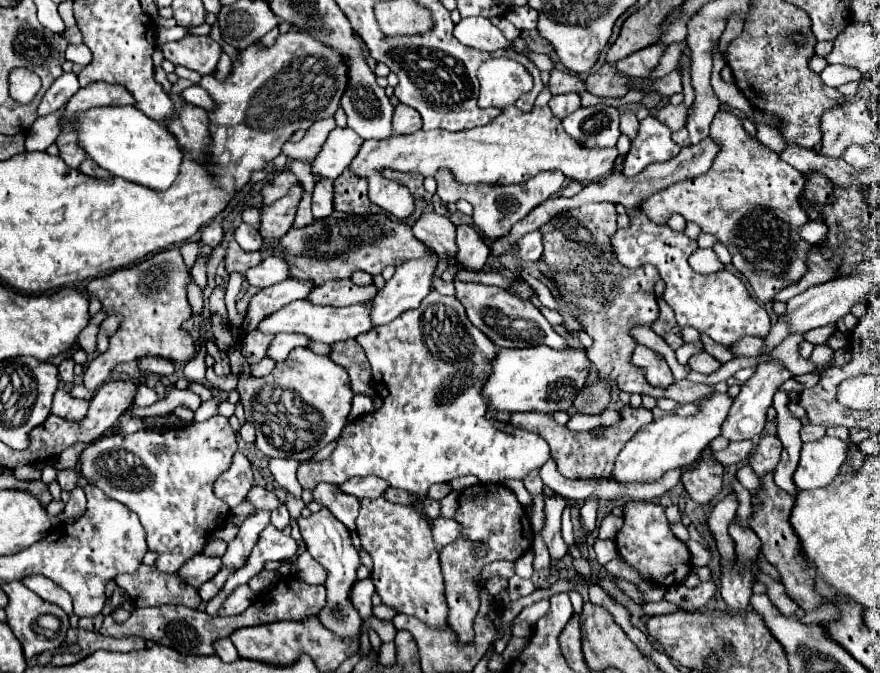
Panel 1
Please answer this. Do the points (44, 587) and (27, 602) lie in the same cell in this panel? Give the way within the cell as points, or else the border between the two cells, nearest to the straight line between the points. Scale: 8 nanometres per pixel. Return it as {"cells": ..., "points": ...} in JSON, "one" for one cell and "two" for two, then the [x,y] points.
{"cells":"two","points":[[22,581],[22,584],[27,589],[32,590],[42,600],[57,604],[69,615]]}

